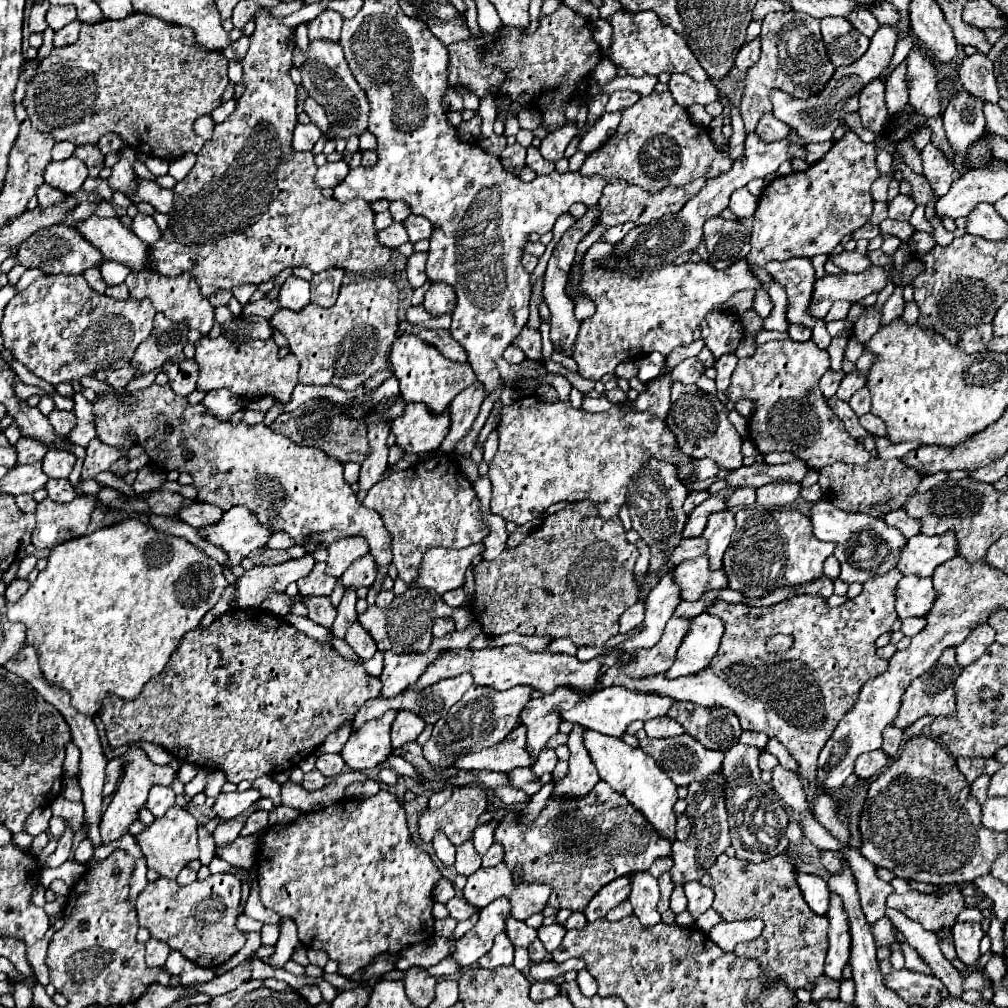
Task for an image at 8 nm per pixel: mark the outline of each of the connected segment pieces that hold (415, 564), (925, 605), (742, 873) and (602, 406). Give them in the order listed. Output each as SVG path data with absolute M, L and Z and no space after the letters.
M440 452L374 484L364 498L364 506L376 510L392 534L392 564L398 568L398 578L408 586L418 578L422 556L430 548L466 548L488 534L488 528L480 518L480 506L472 484L460 474L458 464Z
M904 576L896 588L896 614L898 618L924 616L934 604L932 578Z
M720 854L714 866L700 878L702 886L714 890L712 908L724 920L760 918L764 932L752 942L738 944L734 954L738 958L752 958L762 964L762 984L786 980L786 988L796 990L814 982L824 972L824 958L828 948L828 920L810 912L798 884L794 880L794 864L784 856L774 856L760 864L748 864L736 856Z
M596 396L596 398L584 398L584 410L588 412L604 412L604 410L610 410L610 402L604 398L604 396Z

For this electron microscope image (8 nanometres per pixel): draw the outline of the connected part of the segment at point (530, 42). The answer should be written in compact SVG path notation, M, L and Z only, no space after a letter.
M560 2L554 14L542 16L536 34L522 34L518 28L504 28L502 36L486 36L486 58L478 60L476 38L452 44L448 84L466 86L478 98L488 90L502 96L520 96L522 92L534 96L534 104L542 112L542 124L556 130L566 124L564 104L574 98L578 82L588 78L590 70L602 60L600 46L592 38L592 26L586 18L576 14L570 6Z

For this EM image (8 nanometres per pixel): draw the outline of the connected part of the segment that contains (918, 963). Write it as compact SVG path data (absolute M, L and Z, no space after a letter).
M896 929L896 942L902 944L902 952L905 958L905 967L924 974L932 975L930 967L924 963L918 953L906 942L900 931Z

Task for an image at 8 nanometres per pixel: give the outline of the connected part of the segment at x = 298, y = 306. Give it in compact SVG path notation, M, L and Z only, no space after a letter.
M290 276L284 286L280 288L278 302L282 308L300 312L310 304L310 284L306 280L300 280L296 276Z

